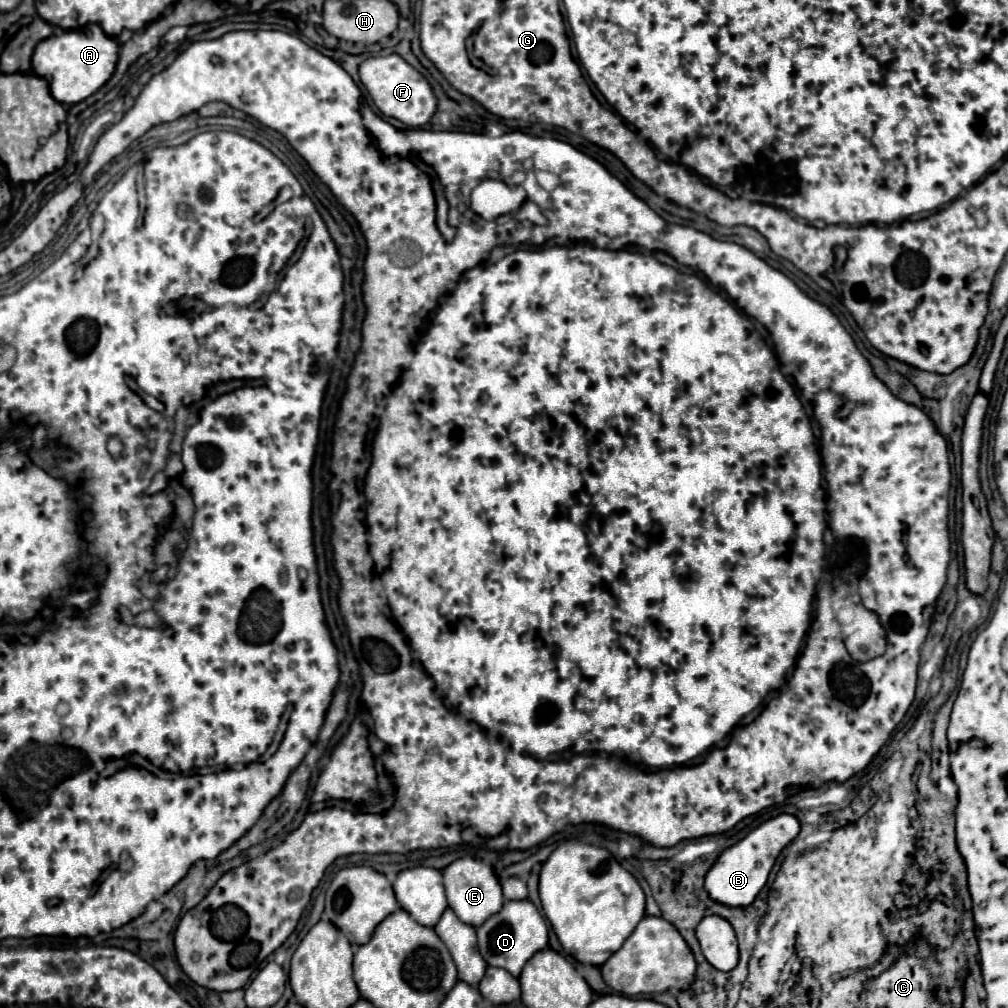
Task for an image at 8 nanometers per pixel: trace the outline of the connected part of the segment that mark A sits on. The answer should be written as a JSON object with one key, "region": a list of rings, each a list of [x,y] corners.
{"region":[[[87,24],[79,30],[65,30],[41,40],[33,52],[33,72],[49,82],[55,100],[77,104],[97,92],[115,72],[119,60],[119,46],[111,40],[99,24]]]}

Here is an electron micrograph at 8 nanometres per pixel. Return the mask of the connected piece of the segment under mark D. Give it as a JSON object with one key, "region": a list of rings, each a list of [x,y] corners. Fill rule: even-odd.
{"region":[[[505,900],[503,908],[477,926],[479,952],[489,966],[507,968],[515,978],[521,974],[525,962],[539,950],[547,948],[547,922],[531,900]]]}

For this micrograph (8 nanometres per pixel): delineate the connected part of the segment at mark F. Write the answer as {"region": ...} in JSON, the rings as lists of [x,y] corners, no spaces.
{"region":[[[389,54],[389,56],[373,56],[367,58],[361,66],[359,66],[359,78],[363,82],[363,86],[367,88],[367,92],[371,94],[375,106],[379,108],[379,112],[383,116],[389,118],[397,118],[403,124],[417,128],[423,126],[431,120],[431,116],[435,114],[437,108],[437,100],[435,94],[431,90],[431,86],[427,84],[427,80],[413,68],[409,66],[399,54]]]}

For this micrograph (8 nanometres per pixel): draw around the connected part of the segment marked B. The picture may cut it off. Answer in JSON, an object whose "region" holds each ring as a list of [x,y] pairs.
{"region":[[[779,814],[755,830],[751,830],[743,840],[723,850],[711,870],[705,876],[705,892],[711,900],[725,906],[749,906],[767,882],[767,876],[775,864],[779,852],[799,834],[799,820],[793,814]]]}

